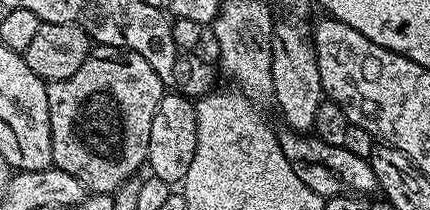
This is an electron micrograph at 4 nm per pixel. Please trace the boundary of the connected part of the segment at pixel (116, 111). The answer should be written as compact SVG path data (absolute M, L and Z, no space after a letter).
M96 46L73 73L61 81L47 83L49 125L53 137L52 164L77 177L91 193L113 193L126 179L136 178L147 161L149 129L153 129L153 113L163 100L165 88L161 77L153 73L153 65L132 51L120 47Z

